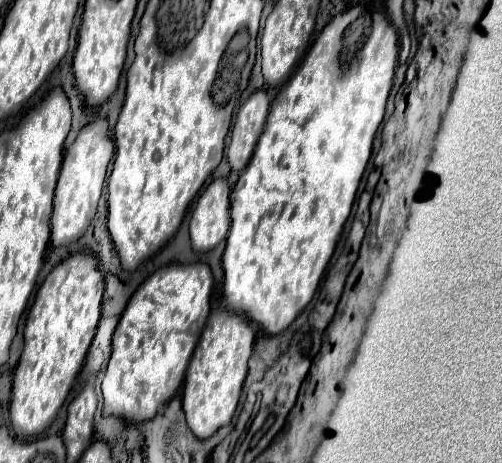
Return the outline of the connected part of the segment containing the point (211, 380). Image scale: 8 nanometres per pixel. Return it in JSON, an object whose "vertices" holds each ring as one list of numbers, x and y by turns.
{"vertices":[[214,310,208,316,206,328,186,370,182,392,182,408,186,414,186,422,200,440,210,438,218,428,232,422,248,372,248,358,252,354,252,346,254,328,242,314,230,310]]}

